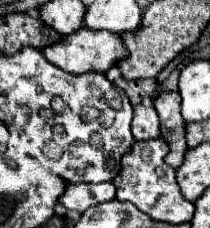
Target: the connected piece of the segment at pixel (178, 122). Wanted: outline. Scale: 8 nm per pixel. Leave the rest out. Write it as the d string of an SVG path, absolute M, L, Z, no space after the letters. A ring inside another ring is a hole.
M162 92L154 100L154 106L160 116L162 138L170 146L170 154L166 156L166 162L172 168L180 168L184 162L184 152L186 152L186 140L184 140L186 122L180 114L180 94L178 92Z

